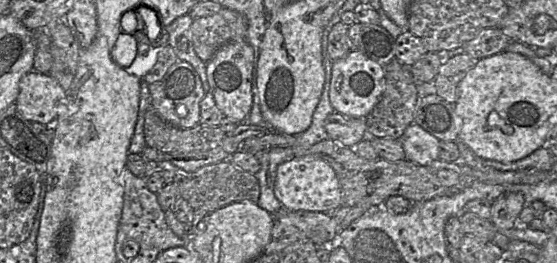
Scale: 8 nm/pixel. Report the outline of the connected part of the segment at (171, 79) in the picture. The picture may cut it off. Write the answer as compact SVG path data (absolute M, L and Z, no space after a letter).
M182 60L174 63L164 77L149 86L151 106L167 123L179 128L192 128L199 124L200 102L205 95L199 74L193 66Z

